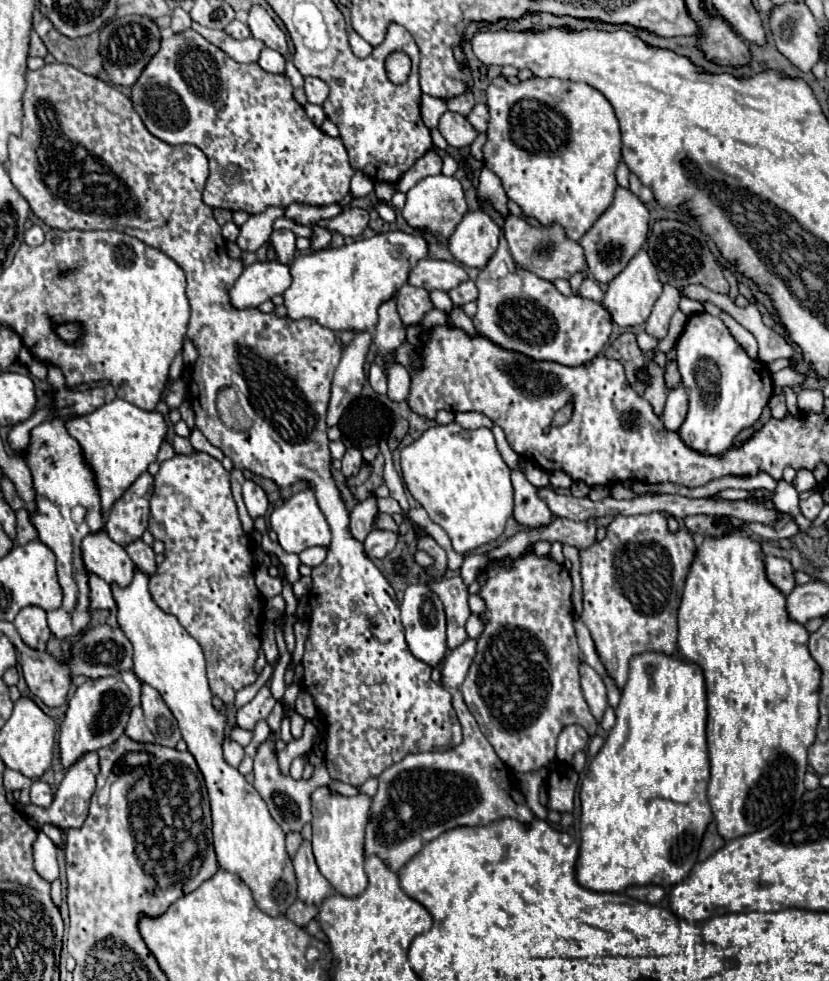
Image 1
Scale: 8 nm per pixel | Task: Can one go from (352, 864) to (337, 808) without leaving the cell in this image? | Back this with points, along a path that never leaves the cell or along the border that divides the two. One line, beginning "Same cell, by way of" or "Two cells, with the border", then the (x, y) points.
Same cell, by way of (350, 864)

